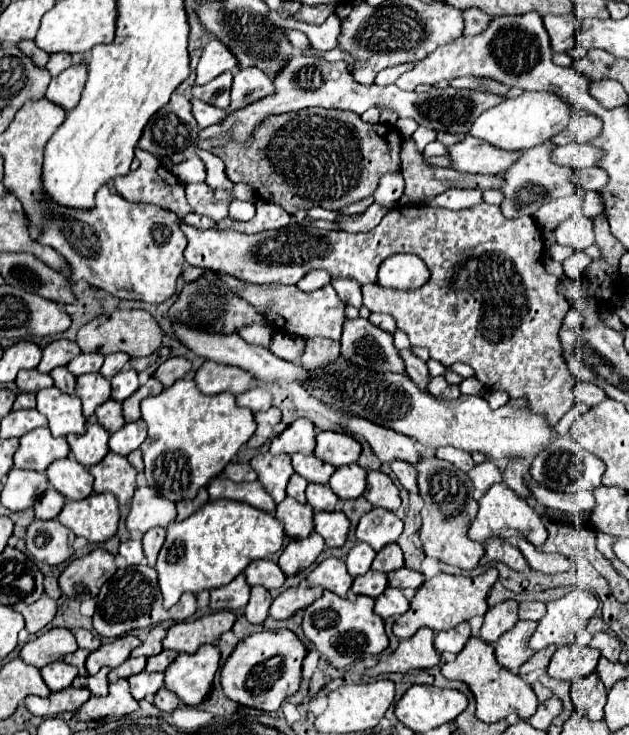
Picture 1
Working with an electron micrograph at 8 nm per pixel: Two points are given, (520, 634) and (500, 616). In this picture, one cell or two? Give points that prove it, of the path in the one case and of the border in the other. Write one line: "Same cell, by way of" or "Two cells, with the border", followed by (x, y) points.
Two cells, with the border (493, 646), (501, 638), (501, 635), (504, 635), (507, 631), (513, 629), (513, 627), (515, 627), (515, 625), (520, 620)

